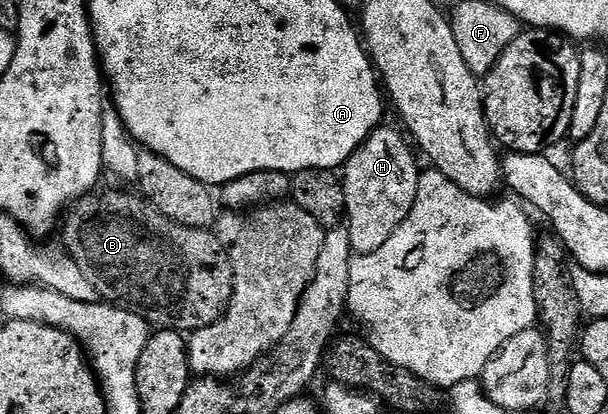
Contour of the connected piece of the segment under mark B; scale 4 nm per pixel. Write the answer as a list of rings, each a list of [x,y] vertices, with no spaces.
[[[111,189],[108,193],[99,194],[99,191],[92,191],[66,210],[65,216],[61,221],[61,233],[62,229],[63,245],[67,248],[65,250],[66,256],[71,257],[73,263],[81,269],[85,278],[89,279],[90,283],[98,291],[100,298],[104,302],[118,305],[121,309],[133,310],[137,315],[144,317],[148,325],[156,330],[173,329],[178,330],[183,335],[190,335],[195,330],[209,327],[214,321],[221,319],[223,312],[229,307],[231,296],[233,295],[233,287],[235,286],[235,276],[233,275],[231,261],[227,258],[227,252],[219,241],[218,232],[209,229],[194,229],[193,227],[185,227],[181,223],[173,223],[173,219],[161,215],[161,211],[157,211],[157,207],[153,207],[151,202],[138,192],[118,193],[117,190]]]

